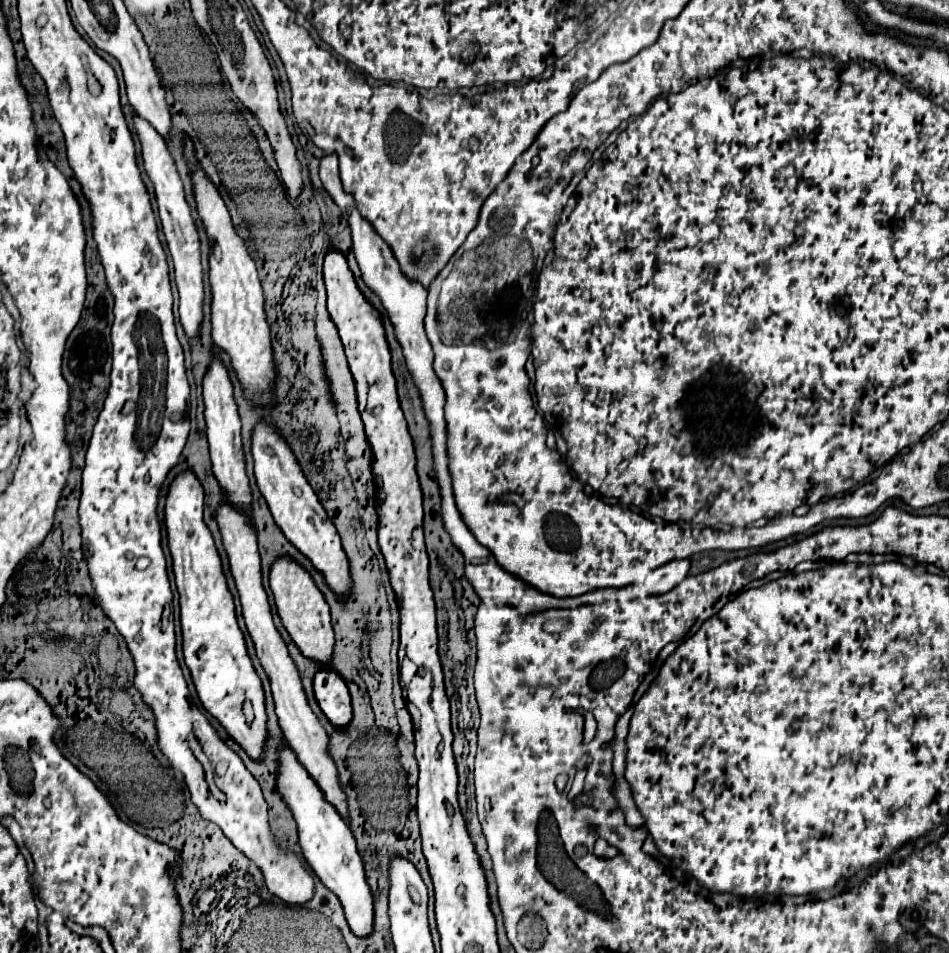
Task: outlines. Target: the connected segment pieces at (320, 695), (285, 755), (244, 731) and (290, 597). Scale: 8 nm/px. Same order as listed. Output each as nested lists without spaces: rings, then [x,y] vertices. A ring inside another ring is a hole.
[[[318,668],[314,676],[314,694],[326,718],[336,728],[346,728],[352,718],[352,706],[344,678],[334,668]]]
[[[288,742],[278,744],[278,772],[276,772],[276,786],[286,802],[286,806],[292,810],[294,820],[298,824],[300,834],[300,846],[304,860],[314,870],[314,874],[320,878],[320,882],[332,890],[338,900],[344,906],[346,920],[356,936],[368,936],[372,932],[374,912],[372,912],[372,894],[366,884],[362,858],[356,850],[356,840],[348,828],[348,824],[340,818],[338,810],[324,798],[324,792],[314,782],[314,778],[308,774],[308,770],[298,762],[298,756],[288,746]]]
[[[182,470],[172,480],[168,494],[166,494],[166,506],[164,506],[164,524],[168,530],[168,548],[174,560],[174,576],[176,586],[180,594],[180,624],[182,624],[182,640],[184,640],[184,660],[186,666],[192,672],[194,686],[198,690],[198,698],[204,704],[204,708],[220,720],[220,724],[226,728],[226,732],[256,760],[262,756],[262,744],[266,740],[266,712],[264,712],[264,692],[260,678],[250,662],[250,656],[246,652],[244,634],[238,628],[236,614],[234,614],[234,598],[228,590],[220,556],[214,546],[212,534],[202,518],[204,512],[204,488],[196,474],[192,470]]]
[[[280,556],[270,570],[270,588],[276,598],[276,610],[278,616],[300,648],[300,652],[308,658],[318,660],[320,664],[330,664],[332,658],[332,646],[334,646],[334,630],[330,624],[330,606],[324,600],[324,594],[316,588],[314,578],[310,572],[300,566],[290,556]]]

